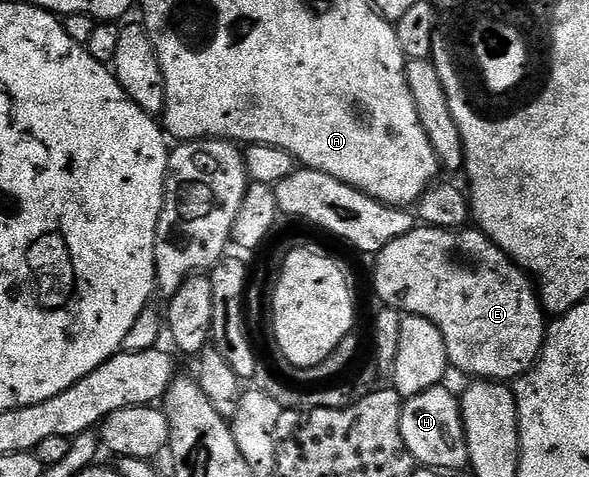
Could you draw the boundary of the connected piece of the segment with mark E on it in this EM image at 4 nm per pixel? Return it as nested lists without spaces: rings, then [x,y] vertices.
[[[414,227],[410,233],[403,235],[399,239],[395,239],[391,243],[387,243],[387,247],[383,247],[381,252],[376,254],[375,260],[377,261],[373,265],[373,289],[377,292],[377,297],[382,302],[382,306],[388,307],[390,309],[397,310],[398,313],[402,315],[408,315],[411,317],[422,317],[427,319],[431,323],[435,323],[435,327],[439,327],[439,331],[443,335],[445,340],[445,346],[447,347],[447,355],[449,356],[449,364],[454,370],[458,369],[461,373],[470,373],[470,378],[473,379],[484,379],[486,381],[500,381],[502,383],[512,382],[514,379],[521,377],[523,374],[528,373],[532,369],[534,363],[536,363],[537,358],[541,355],[541,348],[545,345],[545,334],[547,332],[547,314],[542,306],[541,299],[539,296],[538,286],[535,284],[534,278],[530,274],[526,273],[524,269],[519,268],[515,262],[513,262],[512,257],[507,256],[499,246],[491,240],[487,234],[482,233],[480,229],[476,227],[466,227],[464,229],[430,229],[428,227]]]

